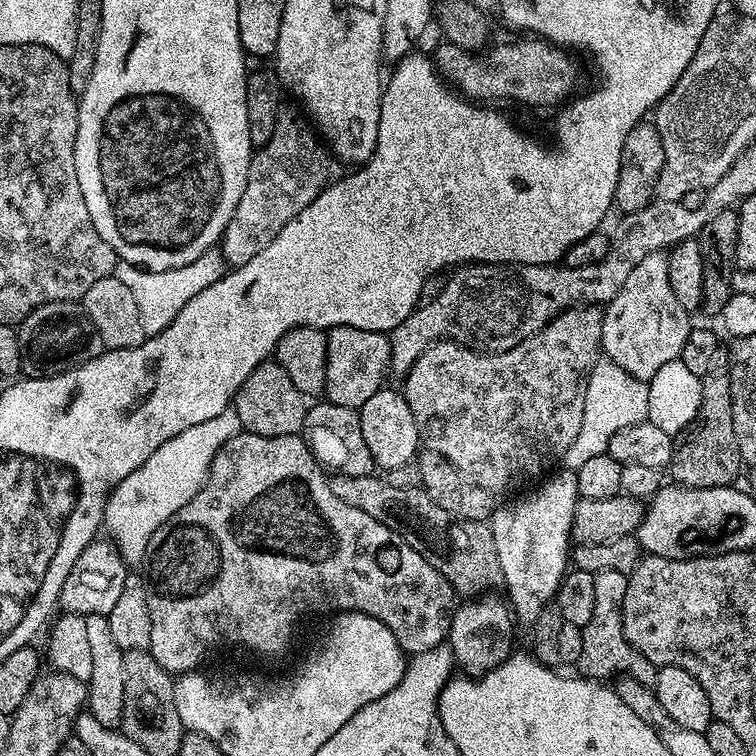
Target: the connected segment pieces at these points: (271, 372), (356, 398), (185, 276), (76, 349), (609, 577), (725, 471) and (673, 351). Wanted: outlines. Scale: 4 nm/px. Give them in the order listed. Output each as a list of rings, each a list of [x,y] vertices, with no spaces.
[[[275,362],[262,363],[252,371],[250,378],[246,378],[246,382],[242,382],[236,391],[234,407],[241,429],[259,436],[295,436],[303,433],[304,419],[309,409],[298,386],[290,382],[286,370]]]
[[[334,326],[327,329],[326,342],[326,389],[327,403],[355,408],[357,410],[370,399],[385,383],[384,375],[389,375],[392,362],[392,341],[385,333],[374,330],[358,330],[358,326]]]
[[[209,250],[202,254],[202,258],[194,258],[190,266],[178,266],[174,270],[162,270],[161,272],[148,272],[144,268],[136,268],[132,264],[117,263],[115,275],[134,294],[134,302],[138,302],[138,318],[142,321],[142,330],[145,337],[156,336],[194,298],[194,294],[202,294],[206,286],[218,282],[226,271],[226,261],[219,251]]]
[[[71,300],[38,306],[25,320],[19,321],[16,337],[23,367],[27,371],[29,368],[33,377],[56,376],[60,372],[69,372],[105,351],[102,338],[98,338],[83,307]]]
[[[602,570],[601,572],[595,573],[594,575],[594,615],[590,618],[590,622],[586,622],[586,626],[582,629],[584,634],[584,641],[582,642],[582,654],[580,655],[580,659],[578,661],[578,668],[581,668],[583,675],[588,678],[604,678],[600,676],[608,676],[611,674],[615,668],[624,668],[620,670],[627,670],[631,675],[635,676],[638,680],[647,681],[649,677],[653,675],[654,666],[648,659],[639,652],[632,651],[632,645],[628,643],[628,639],[624,637],[624,627],[622,626],[622,604],[624,599],[626,598],[626,586],[628,585],[627,575],[623,572],[619,572],[618,570]]]
[[[717,359],[709,372],[702,377],[702,406],[694,422],[683,433],[672,455],[670,476],[683,488],[726,488],[737,483],[736,475],[742,469],[738,438],[734,434],[732,391],[728,377],[729,361]]]
[[[664,252],[642,258],[642,262],[630,270],[630,278],[626,278],[622,290],[614,294],[603,314],[600,339],[603,355],[622,366],[622,370],[629,372],[635,380],[645,382],[658,374],[659,368],[666,366],[666,362],[681,355],[690,331],[690,312],[674,294],[674,286],[670,286],[670,266]]]

